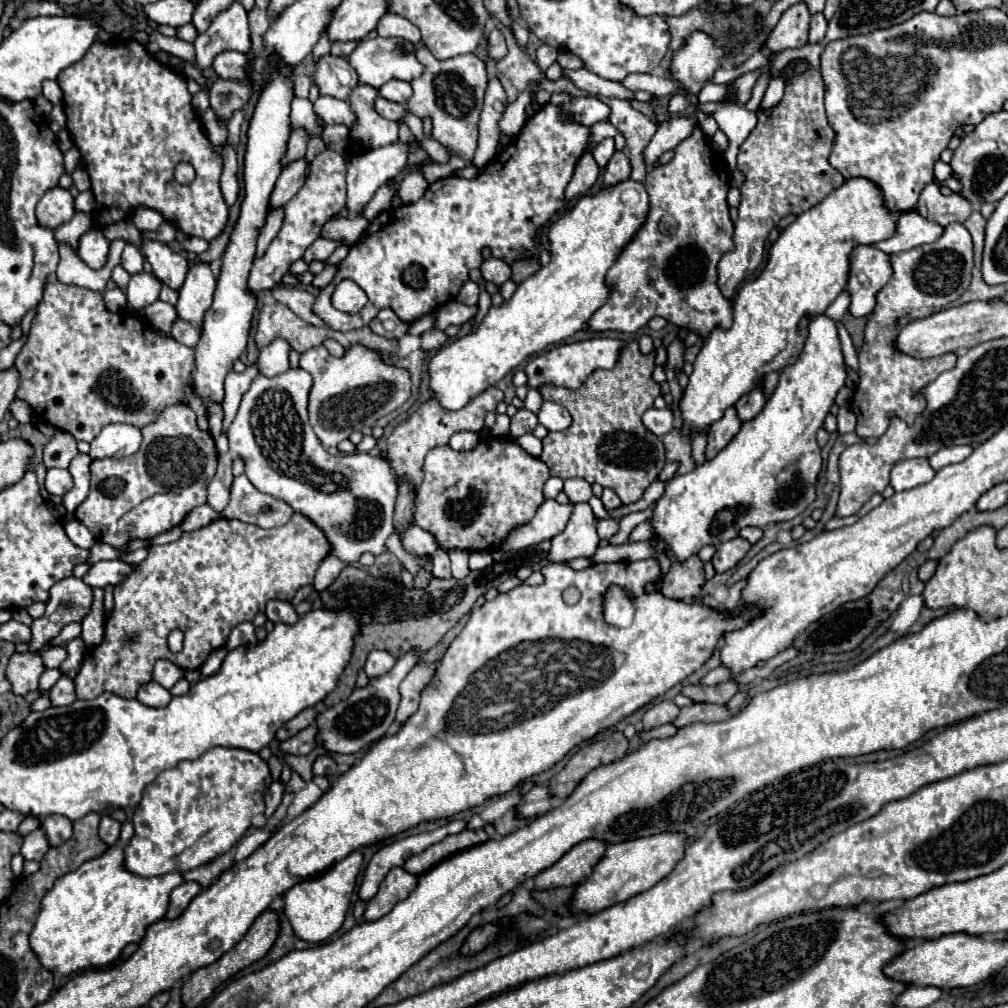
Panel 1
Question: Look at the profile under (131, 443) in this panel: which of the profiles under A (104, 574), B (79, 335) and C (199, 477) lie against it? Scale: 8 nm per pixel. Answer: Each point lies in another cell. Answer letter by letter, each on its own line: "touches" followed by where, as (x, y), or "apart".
A: apart
B: touches (114, 423)
C: touches (123, 456)

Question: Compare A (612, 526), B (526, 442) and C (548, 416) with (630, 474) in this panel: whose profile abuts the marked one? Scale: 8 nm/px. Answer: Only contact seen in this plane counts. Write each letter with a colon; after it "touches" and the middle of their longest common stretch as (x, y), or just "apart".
A: apart
B: touches (541, 448)
C: touches (566, 410)

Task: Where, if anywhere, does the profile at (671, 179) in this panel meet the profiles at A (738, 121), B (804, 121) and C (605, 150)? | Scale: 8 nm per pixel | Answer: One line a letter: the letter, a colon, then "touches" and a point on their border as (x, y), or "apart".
A: touches (725, 164)
B: touches (718, 263)
C: apart

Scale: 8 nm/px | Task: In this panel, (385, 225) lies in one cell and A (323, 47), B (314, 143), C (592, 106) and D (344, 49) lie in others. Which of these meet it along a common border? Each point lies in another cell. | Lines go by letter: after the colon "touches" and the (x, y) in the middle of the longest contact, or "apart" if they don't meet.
A: apart
B: apart
C: touches (573, 117)
D: apart

